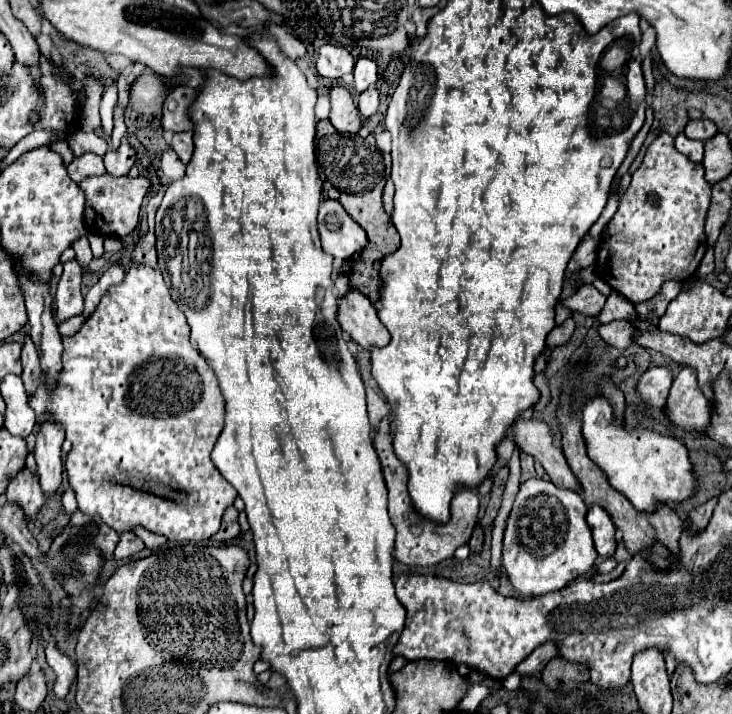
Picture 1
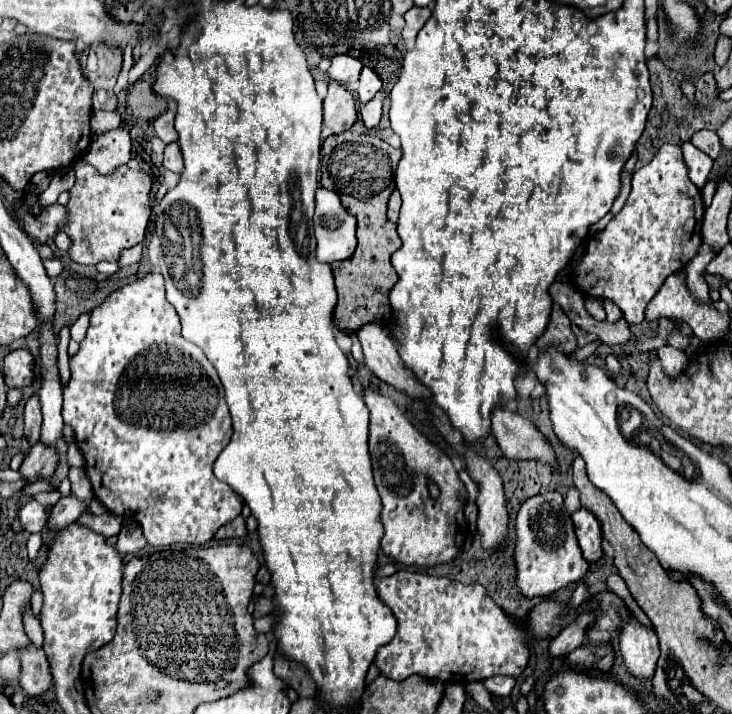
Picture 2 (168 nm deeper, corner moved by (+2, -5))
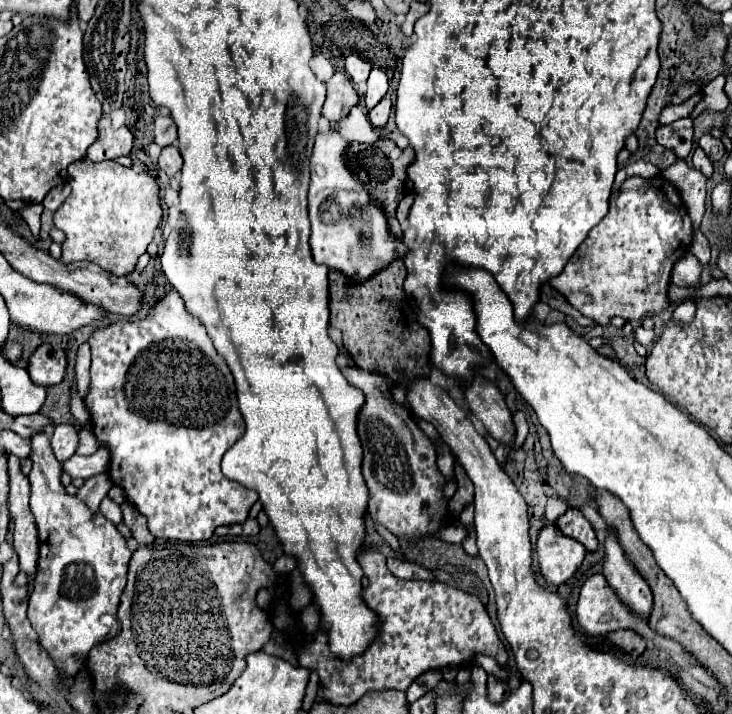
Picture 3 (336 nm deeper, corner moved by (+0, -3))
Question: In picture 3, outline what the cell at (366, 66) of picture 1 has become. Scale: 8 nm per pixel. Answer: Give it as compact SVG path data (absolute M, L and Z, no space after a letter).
M372 69L370 77L368 77L368 91L366 91L366 107L374 109L380 99L386 95L388 91L388 77L384 71L380 69Z

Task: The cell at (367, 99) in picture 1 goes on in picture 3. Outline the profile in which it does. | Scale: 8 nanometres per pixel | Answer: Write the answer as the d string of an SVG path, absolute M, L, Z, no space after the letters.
M384 97L384 101L380 101L380 103L368 113L370 123L372 123L374 127L378 127L378 129L384 127L384 125L388 123L390 111L392 111L392 101L390 101L390 97Z

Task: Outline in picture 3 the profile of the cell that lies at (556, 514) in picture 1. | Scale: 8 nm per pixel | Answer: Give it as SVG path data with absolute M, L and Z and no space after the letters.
M548 525L538 535L536 555L544 579L552 585L562 585L582 565L586 549L578 541L564 537L556 525Z

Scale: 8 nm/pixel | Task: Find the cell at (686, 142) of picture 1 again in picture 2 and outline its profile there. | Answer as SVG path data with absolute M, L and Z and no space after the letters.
M688 141L682 145L682 153L684 153L684 159L686 159L688 167L690 167L688 175L690 175L692 183L702 189L702 185L708 181L708 175L712 171L714 161L706 153L696 149L692 143L688 143Z

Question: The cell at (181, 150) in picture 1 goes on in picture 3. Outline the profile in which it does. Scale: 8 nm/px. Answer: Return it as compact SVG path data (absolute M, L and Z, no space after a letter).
M170 145L170 147L164 147L162 149L160 159L158 159L158 167L164 169L168 177L174 177L180 171L182 157L180 157L180 151L176 149L176 145Z

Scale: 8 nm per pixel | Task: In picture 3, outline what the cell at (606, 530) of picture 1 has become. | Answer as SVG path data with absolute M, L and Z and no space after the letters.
M568 509L562 517L558 517L556 527L562 531L562 535L580 541L586 547L586 551L594 551L598 547L594 529L578 509Z

